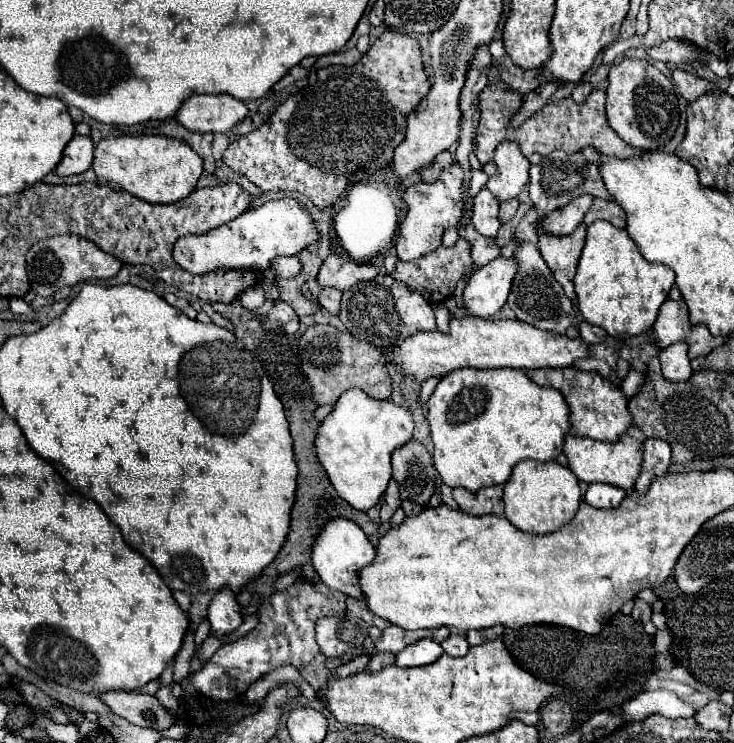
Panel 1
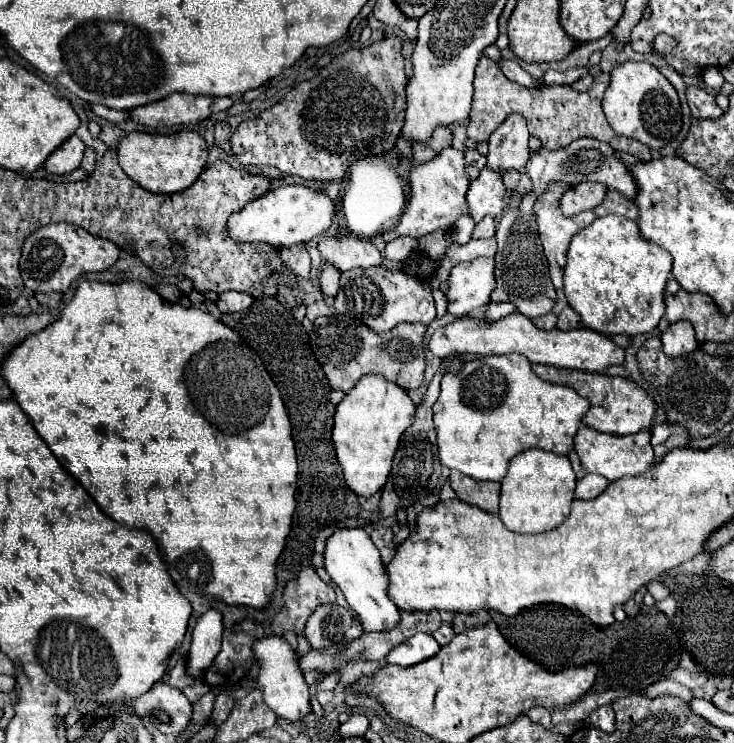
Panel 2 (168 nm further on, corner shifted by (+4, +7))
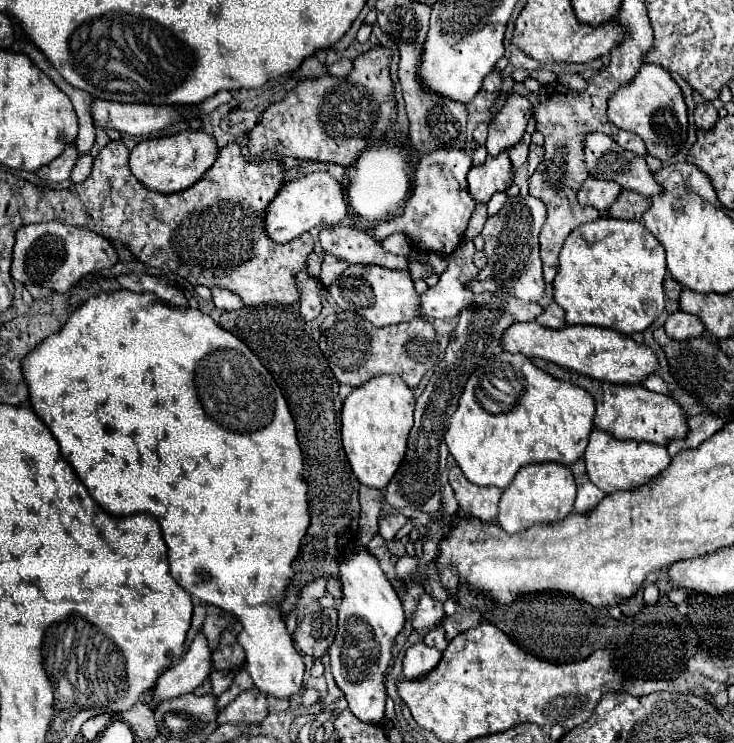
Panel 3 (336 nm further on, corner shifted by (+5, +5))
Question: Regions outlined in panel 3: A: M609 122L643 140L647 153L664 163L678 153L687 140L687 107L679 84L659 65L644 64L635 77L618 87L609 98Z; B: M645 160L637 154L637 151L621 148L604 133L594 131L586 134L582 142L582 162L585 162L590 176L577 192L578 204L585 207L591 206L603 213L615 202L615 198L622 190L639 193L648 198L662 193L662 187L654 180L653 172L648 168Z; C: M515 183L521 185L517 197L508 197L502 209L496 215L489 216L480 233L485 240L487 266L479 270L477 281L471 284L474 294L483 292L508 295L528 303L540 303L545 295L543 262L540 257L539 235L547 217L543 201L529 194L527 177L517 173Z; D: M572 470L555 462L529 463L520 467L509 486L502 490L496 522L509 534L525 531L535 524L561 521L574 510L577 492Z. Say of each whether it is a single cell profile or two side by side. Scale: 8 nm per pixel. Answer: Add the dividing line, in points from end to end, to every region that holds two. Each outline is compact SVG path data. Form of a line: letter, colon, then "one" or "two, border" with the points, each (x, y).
A: one
B: two, border (589, 176), (612, 180), (622, 189)
C: one
D: one

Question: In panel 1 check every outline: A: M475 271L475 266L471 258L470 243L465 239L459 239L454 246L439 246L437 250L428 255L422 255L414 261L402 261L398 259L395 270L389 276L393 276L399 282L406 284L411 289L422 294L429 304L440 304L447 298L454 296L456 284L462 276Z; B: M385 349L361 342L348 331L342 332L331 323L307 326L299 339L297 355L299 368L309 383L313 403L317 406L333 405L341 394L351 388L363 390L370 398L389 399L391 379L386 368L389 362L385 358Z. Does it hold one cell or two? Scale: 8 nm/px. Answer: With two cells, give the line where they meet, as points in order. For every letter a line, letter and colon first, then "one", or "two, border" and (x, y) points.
A: one
B: one

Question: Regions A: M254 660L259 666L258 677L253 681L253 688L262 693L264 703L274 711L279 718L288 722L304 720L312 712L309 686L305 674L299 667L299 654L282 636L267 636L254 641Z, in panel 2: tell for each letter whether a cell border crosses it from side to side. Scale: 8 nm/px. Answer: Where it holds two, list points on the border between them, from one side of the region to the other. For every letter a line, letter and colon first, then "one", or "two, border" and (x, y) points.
A: one

